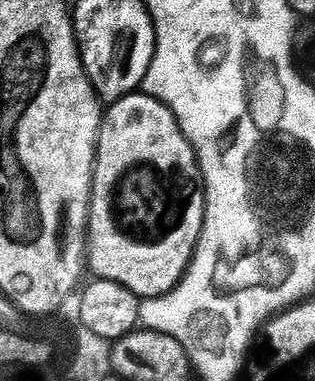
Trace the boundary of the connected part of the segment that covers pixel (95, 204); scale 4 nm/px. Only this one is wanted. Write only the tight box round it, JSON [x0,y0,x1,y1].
[86,92,204,300]

